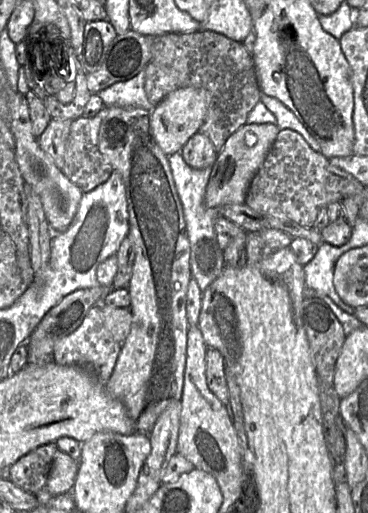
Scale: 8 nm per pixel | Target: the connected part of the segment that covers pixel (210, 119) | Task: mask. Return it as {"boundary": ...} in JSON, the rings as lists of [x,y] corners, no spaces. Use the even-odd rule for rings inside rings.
{"boundary":[[[200,30],[190,33],[169,33],[149,38],[152,60],[156,64],[168,67],[178,75],[178,87],[201,88],[207,93],[207,113],[199,129],[199,133],[206,135],[212,142],[214,149],[219,154],[227,139],[246,124],[249,113],[260,101],[259,88],[255,65],[252,54],[243,43],[213,31]]]}

